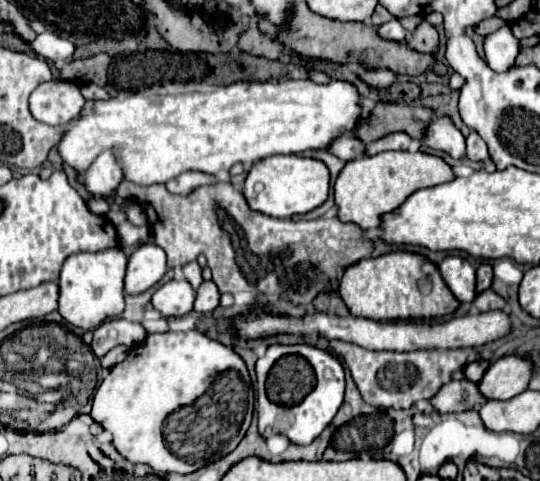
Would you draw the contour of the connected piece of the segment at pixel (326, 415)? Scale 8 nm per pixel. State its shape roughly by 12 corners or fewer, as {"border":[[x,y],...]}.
{"border":[[311,345],[257,359],[263,439],[309,445],[343,403],[341,363]]}

